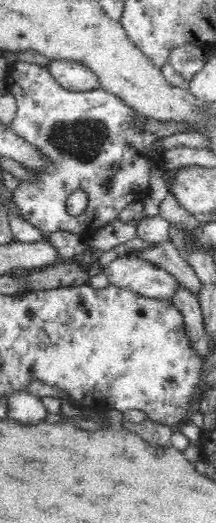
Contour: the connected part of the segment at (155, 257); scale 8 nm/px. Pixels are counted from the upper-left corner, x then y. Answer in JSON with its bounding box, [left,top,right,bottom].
[128,241,200,295]

